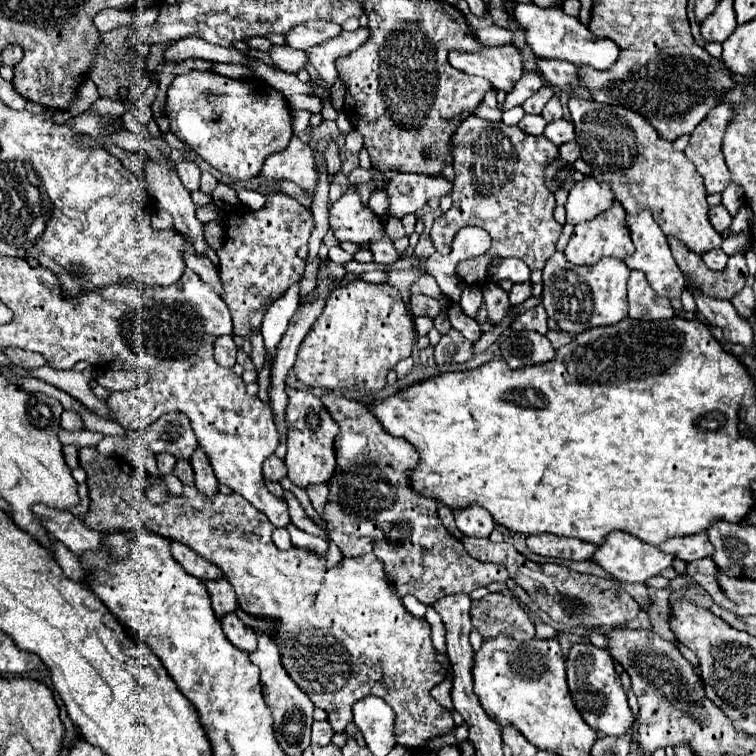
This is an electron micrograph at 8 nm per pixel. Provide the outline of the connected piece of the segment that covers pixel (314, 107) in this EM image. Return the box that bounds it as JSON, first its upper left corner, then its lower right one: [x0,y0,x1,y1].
[289,94,321,112]

